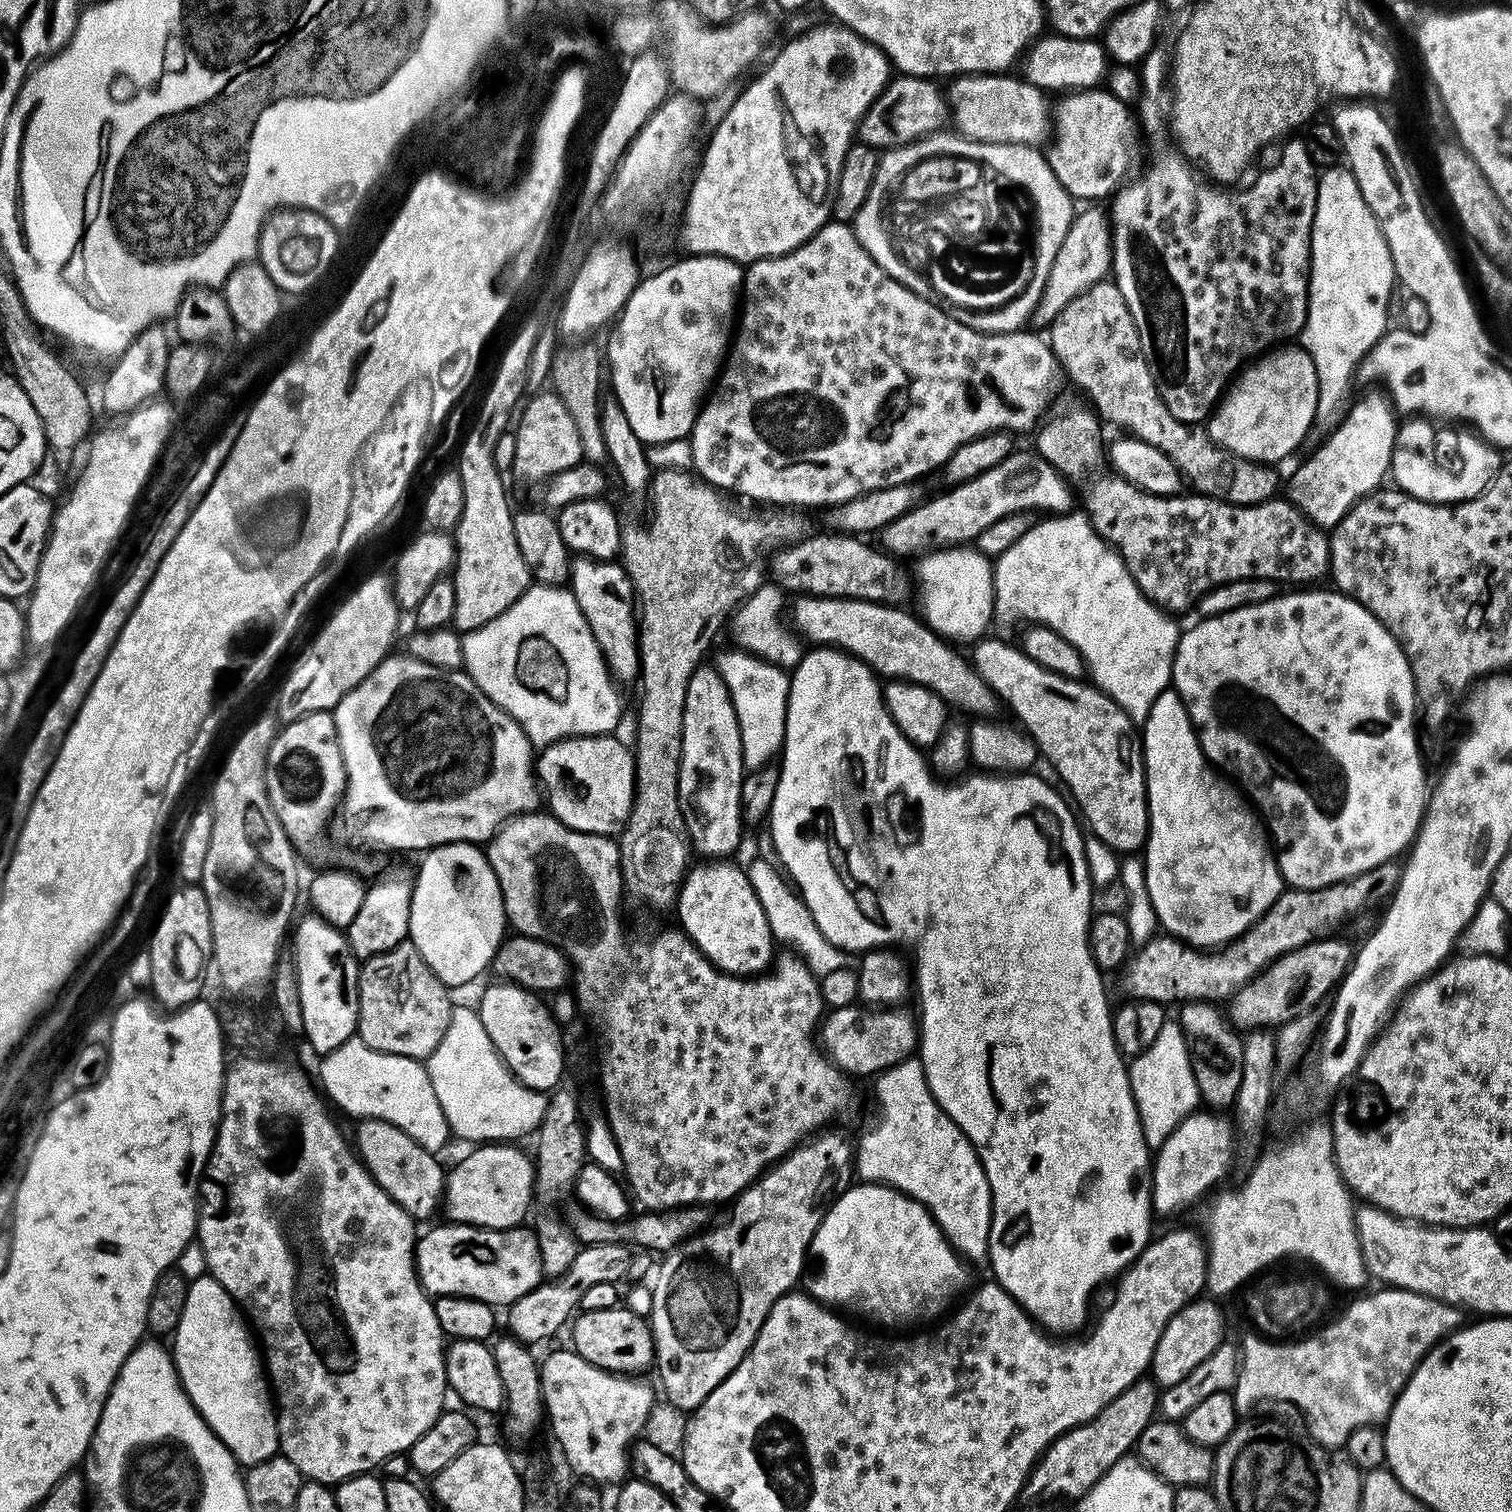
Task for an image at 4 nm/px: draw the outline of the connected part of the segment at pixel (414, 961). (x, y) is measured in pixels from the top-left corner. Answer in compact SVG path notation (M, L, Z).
M405 942L382 954L371 956L370 959L363 961L360 970L360 1017L356 1023L358 1039L379 1052L423 1061L431 1056L438 1042L442 1042L446 1026L450 1026L454 1001L448 995L450 995L448 985L436 977L430 966L426 966L422 954L418 954L412 943Z

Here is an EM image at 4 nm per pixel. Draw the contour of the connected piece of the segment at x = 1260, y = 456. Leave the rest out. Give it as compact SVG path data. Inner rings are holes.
M1276 346L1263 353L1229 383L1206 421L1208 436L1219 448L1244 460L1255 460L1272 466L1277 463L1275 460L1286 459L1303 442L1308 427L1316 420L1318 378L1314 362L1310 362L1310 354L1306 354L1306 350L1299 346L1288 347L1292 346Z

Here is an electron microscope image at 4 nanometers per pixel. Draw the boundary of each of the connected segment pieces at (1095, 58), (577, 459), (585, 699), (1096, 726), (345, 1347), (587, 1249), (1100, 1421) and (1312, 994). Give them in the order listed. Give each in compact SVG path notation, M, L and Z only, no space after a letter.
M1044 34L1023 53L1022 76L1035 88L1047 90L1049 93L1056 92L1055 94L1095 88L1105 79L1104 60L1106 61L1105 47L1099 39L1072 40L1059 34Z
M551 390L540 392L528 405L523 405L519 413L520 425L516 428L516 449L512 452L512 464L516 467L516 472L520 476L525 476L528 480L543 482L550 476L557 476L562 470L569 469L570 466L581 463L584 451L582 442L578 438L578 426L574 426L574 418L570 416L570 410L561 400L556 397L556 393Z
M536 584L529 586L516 601L513 602L503 612L498 614L498 618L494 618L490 622L486 622L486 626L482 626L473 632L463 633L464 642L464 663L472 681L491 698L495 704L504 712L509 712L522 726L522 730L528 735L529 740L536 746L547 746L554 744L558 740L571 738L574 736L602 736L605 734L615 733L617 730L616 723L620 720L620 711L623 710L624 704L620 701L620 692L617 681L608 670L608 663L604 660L604 655L600 653L598 642L594 638L594 634L590 630L590 626L586 622L586 618L582 614L582 610L578 606L578 602L573 598L571 591L564 586L549 586L547 584Z
M981 638L971 645L972 656L970 652L970 663L976 669L977 674L984 679L987 684L996 693L1001 701L1008 703L1008 708L1017 716L1015 719L1022 725L1023 731L1031 736L1032 741L1036 743L1037 749L1042 753L1046 759L1052 763L1054 771L1060 775L1062 783L1068 787L1067 795L1074 801L1076 799L1075 807L1080 807L1079 815L1084 815L1083 823L1089 824L1091 835L1097 836L1107 848L1111 848L1117 854L1136 854L1143 849L1148 842L1148 782L1144 774L1144 749L1142 747L1141 737L1138 735L1137 725L1127 716L1123 710L1117 706L1112 699L1106 695L1105 692L1100 691L1099 688L1093 686L1091 683L1085 682L1083 679L1070 680L1066 677L1060 676L1049 669L1042 667L1038 662L1034 662L1029 656L1023 652L1019 647L1011 648L1004 640L988 640L989 638Z
M256 1054L247 1055L233 1064L231 1061L224 1073L220 1126L216 1129L216 1140L212 1143L206 1169L207 1179L212 1179L224 1191L228 1205L217 1216L201 1215L196 1225L196 1236L208 1264L207 1275L214 1277L232 1295L258 1337L266 1376L274 1393L279 1451L290 1458L290 1462L294 1462L294 1466L298 1466L298 1470L309 1481L335 1486L351 1476L371 1473L372 1464L380 1466L392 1455L407 1453L438 1422L446 1408L444 1392L449 1391L444 1369L446 1337L438 1326L435 1303L416 1277L417 1221L376 1184L350 1144L348 1149L343 1134L336 1129L335 1122L324 1109L325 1101L321 1093L314 1084L312 1089L302 1069L283 1064L280 1060L262 1060L266 1058Z
M606 1242L581 1247L576 1253L574 1262L559 1279L541 1283L530 1294L518 1298L507 1309L508 1328L515 1339L521 1344L536 1346L539 1340L552 1336L560 1327L573 1319L574 1313L580 1308L581 1293L593 1289L598 1283L617 1283L627 1277L634 1252L627 1243Z
M1141 1378L1122 1394L1118 1394L1101 1412L1087 1424L1080 1424L1068 1432L1063 1432L1052 1444L1049 1444L1044 1455L1036 1461L1028 1481L1024 1484L1023 1499L1028 1500L1072 1500L1079 1501L1080 1497L1092 1489L1101 1478L1118 1461L1125 1459L1133 1451L1137 1438L1151 1424L1154 1413L1158 1408L1158 1388L1151 1379Z
M1332 938L1313 939L1312 943L1279 956L1255 980L1238 989L1231 997L1232 1005L1226 1008L1233 1025L1240 1030L1258 1030L1287 1024L1294 1017L1313 1011L1316 1003L1343 981L1354 959L1354 948L1346 941L1328 939Z

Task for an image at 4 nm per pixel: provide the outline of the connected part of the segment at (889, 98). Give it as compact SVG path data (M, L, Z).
M897 75L889 79L884 85L884 89L878 94L875 102L866 110L858 129L858 140L861 144L868 144L877 150L887 150L890 148L901 148L904 144L912 144L916 140L923 140L933 134L939 133L940 128L946 124L946 108L942 103L942 92L935 88L931 79L922 76Z

